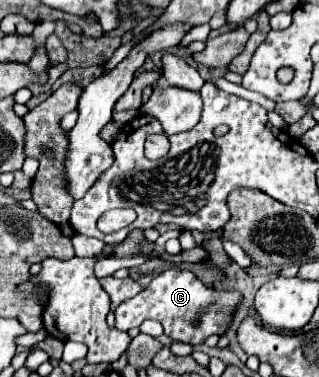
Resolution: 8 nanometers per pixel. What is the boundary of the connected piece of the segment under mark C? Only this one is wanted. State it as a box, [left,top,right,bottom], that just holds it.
[116,268,242,346]

